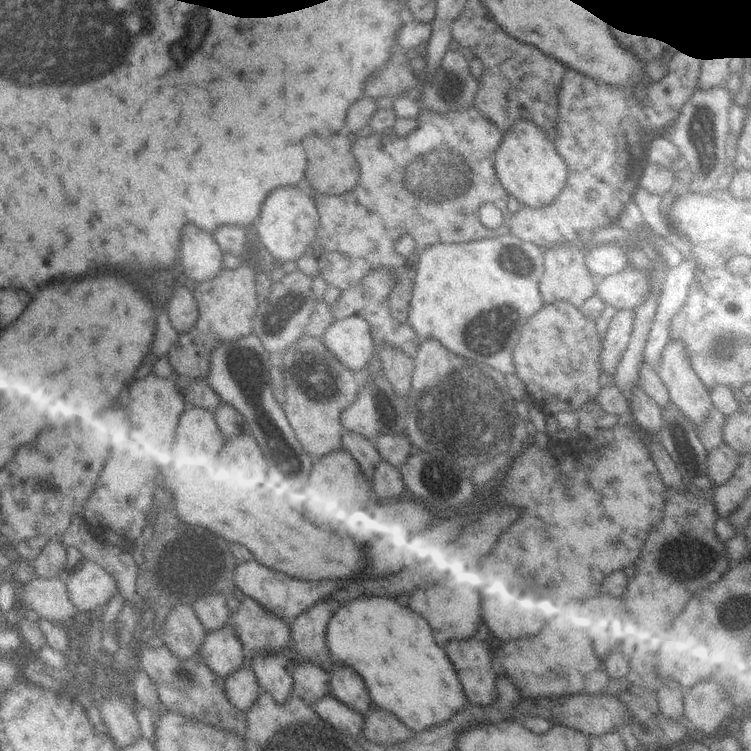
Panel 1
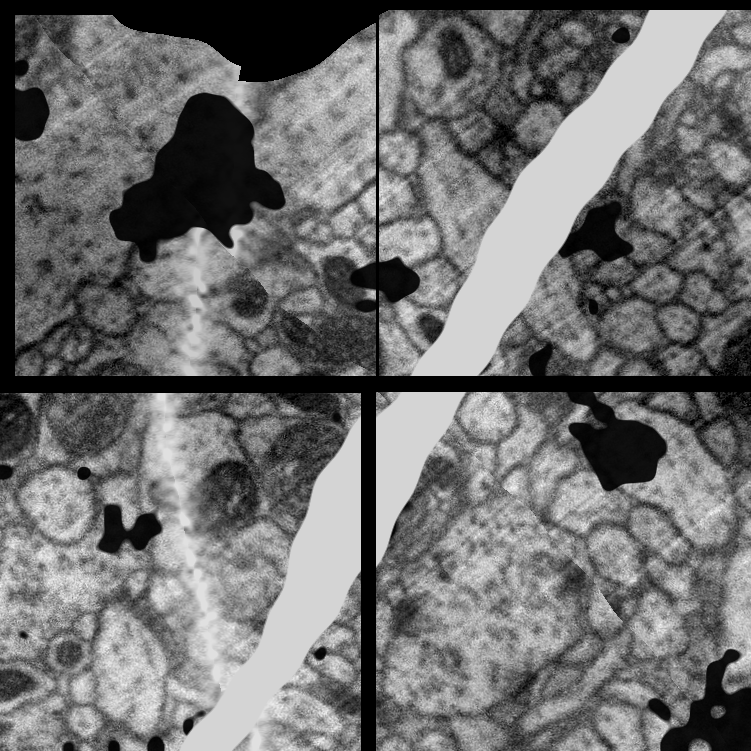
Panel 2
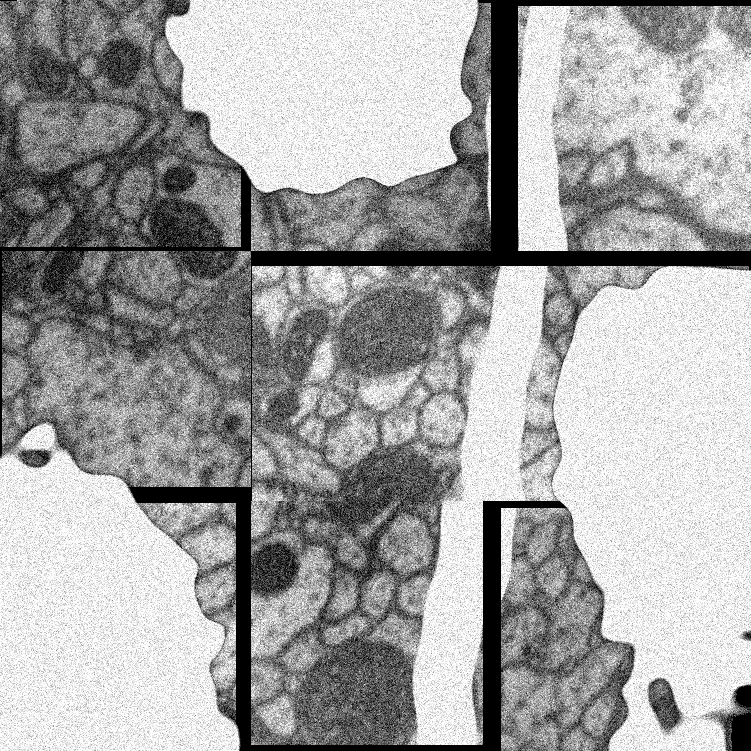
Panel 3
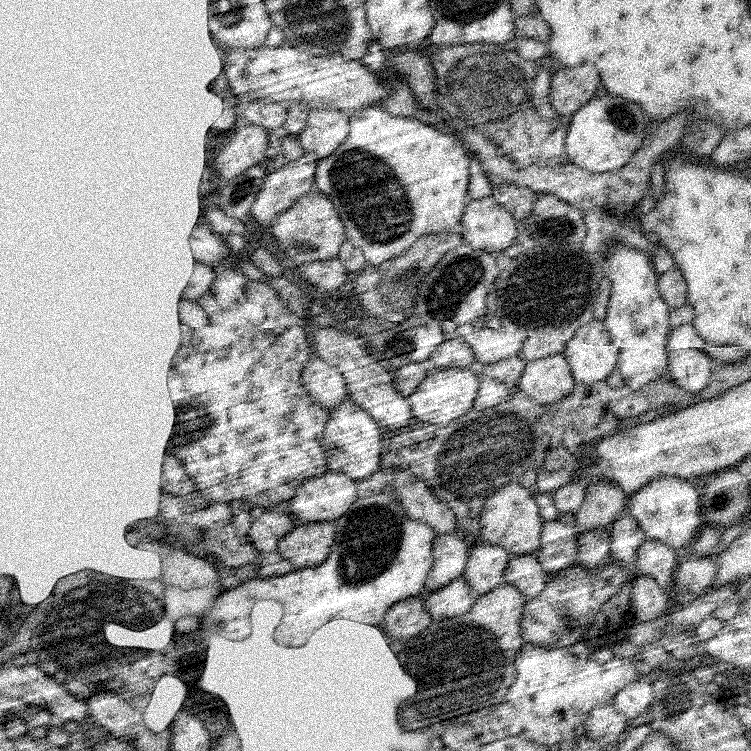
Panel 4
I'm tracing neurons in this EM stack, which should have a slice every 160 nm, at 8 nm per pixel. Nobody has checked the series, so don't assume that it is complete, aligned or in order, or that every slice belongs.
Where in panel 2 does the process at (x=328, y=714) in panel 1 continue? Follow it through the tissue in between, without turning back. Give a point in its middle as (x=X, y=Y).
(x=708, y=404)

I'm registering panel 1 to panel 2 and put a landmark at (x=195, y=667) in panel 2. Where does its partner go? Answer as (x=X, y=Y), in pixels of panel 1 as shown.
(x=685, y=278)

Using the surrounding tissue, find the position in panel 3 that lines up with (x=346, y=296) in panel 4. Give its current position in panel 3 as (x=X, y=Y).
(x=188, y=328)

